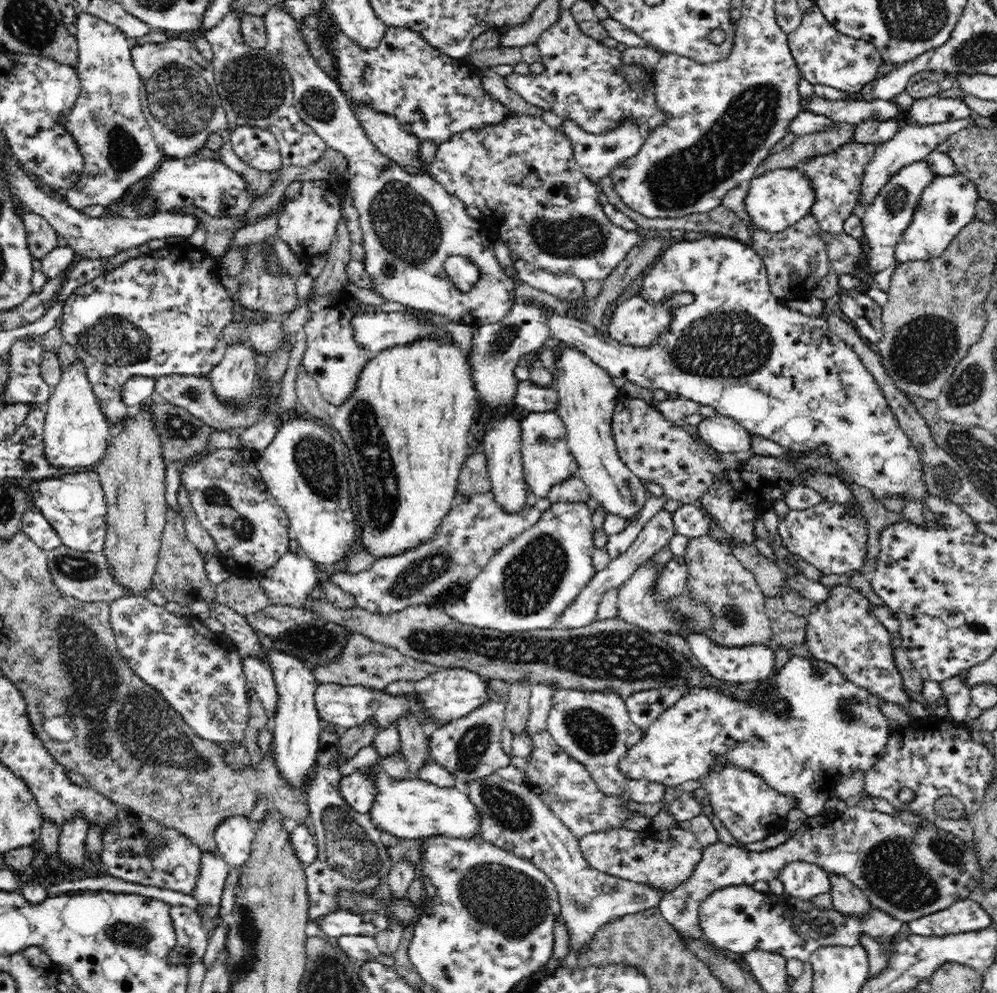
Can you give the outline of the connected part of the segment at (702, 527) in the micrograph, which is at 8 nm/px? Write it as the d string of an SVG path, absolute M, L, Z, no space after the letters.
M696 504L680 505L678 510L672 513L676 533L689 539L708 535L710 532L710 517L701 511Z

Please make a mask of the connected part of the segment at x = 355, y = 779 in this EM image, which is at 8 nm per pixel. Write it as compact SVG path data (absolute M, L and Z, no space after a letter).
M363 768L354 773L345 776L337 785L337 790L340 791L340 796L348 806L352 807L354 811L360 814L367 814L369 806L372 805L373 800L373 784Z

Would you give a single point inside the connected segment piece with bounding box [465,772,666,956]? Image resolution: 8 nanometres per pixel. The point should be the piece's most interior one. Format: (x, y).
(511, 816)

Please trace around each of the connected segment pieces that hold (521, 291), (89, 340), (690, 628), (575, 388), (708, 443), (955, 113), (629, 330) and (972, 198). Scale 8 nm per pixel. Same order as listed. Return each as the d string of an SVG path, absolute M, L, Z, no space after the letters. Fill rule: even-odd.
M497 236L494 240L494 255L500 261L500 265L504 267L504 273L510 275L514 279L514 290L516 302L512 305L508 314L500 321L492 324L484 324L478 327L472 327L472 356L470 356L469 374L473 379L474 391L478 390L478 396L482 398L484 406L490 406L494 410L502 410L508 406L515 405L516 392L519 390L520 381L514 376L514 366L518 364L518 360L525 360L533 357L536 352L545 348L551 332L548 326L544 324L543 308L540 305L548 305L550 309L556 309L558 313L566 315L578 315L578 305L576 302L568 303L562 299L553 298L548 293L532 288L525 282L521 282L515 273L512 258L510 258L510 246L504 242L504 239ZM528 299L534 299L536 304L529 306Z
M187 241L177 245L167 244L159 249L158 254L152 253L146 257L127 260L122 266L118 266L118 268L78 286L73 290L71 296L68 296L68 300L64 302L60 316L63 320L61 324L63 342L71 344L75 348L77 360L85 366L85 378L93 389L93 395L97 397L100 412L104 415L104 420L110 427L112 424L114 425L114 431L122 429L128 422L128 406L123 400L124 384L133 376L150 378L168 375L206 376L224 358L227 348L224 347L224 337L222 337L221 329L228 324L233 312L232 298L228 295L226 287L220 283L219 269L219 263L215 258L212 258L205 250L193 247Z
M642 561L632 576L624 581L618 588L617 613L618 617L628 624L638 626L645 631L664 632L665 634L678 634L684 638L690 634L706 634L714 628L716 613L710 609L706 601L695 600L690 589L684 589L663 601L658 599L658 578L664 572L664 566L657 566L655 562Z
M563 347L557 353L552 371L556 381L554 390L558 394L557 414L567 431L567 446L576 460L577 476L580 476L599 506L605 508L608 514L622 516L627 522L632 522L650 494L644 481L624 465L616 449L612 416L620 400L620 390L604 368L576 347Z
M718 414L698 424L699 440L715 455L751 450L750 434L732 418Z
M938 95L916 99L906 113L910 121L921 125L940 124L974 116L963 99Z
M691 292L670 293L665 300L654 301L644 297L642 293L637 294L623 302L618 302L612 310L612 317L608 324L608 335L618 342L630 347L648 347L655 343L655 340L664 336L672 322L674 322L674 310L687 306L694 302L695 295Z
M964 175L935 176L921 193L908 228L896 242L894 257L897 262L925 260L944 252L945 246L975 216L978 199L977 187Z

